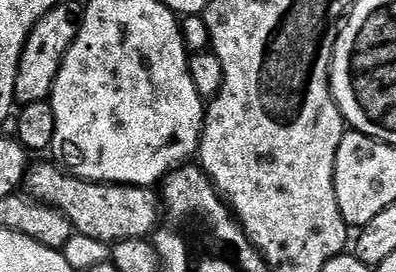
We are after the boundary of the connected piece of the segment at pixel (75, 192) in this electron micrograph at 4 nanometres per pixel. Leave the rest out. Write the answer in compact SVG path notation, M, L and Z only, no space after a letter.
M51 161L39 163L36 167L35 164L28 166L25 191L30 198L42 203L44 207L52 207L65 213L65 217L69 217L72 228L78 234L93 237L108 245L130 239L147 239L161 223L161 199L152 188L124 187L121 183L91 183L88 179L79 179L64 171L62 167Z

